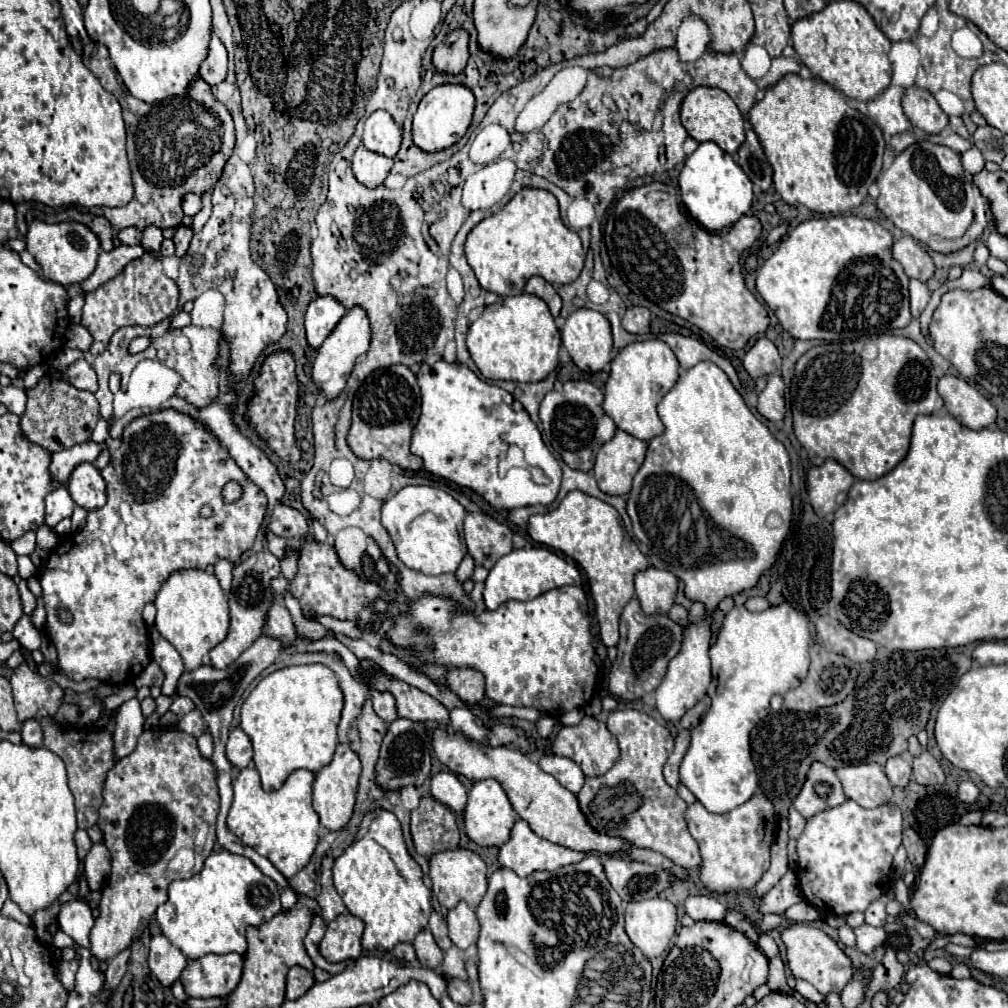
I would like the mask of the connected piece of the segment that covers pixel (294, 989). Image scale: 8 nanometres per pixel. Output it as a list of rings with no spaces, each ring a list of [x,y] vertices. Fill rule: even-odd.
[[[294,966],[288,972],[288,984],[286,984],[286,998],[296,1000],[302,994],[306,994],[314,986],[314,976],[302,966]]]

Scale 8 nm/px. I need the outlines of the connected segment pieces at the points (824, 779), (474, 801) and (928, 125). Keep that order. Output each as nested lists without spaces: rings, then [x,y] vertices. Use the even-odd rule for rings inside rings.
[[[814,762],[808,778],[794,800],[794,808],[804,816],[812,818],[820,814],[820,810],[828,810],[840,806],[846,800],[840,780],[836,778],[834,768],[828,768],[820,762]]]
[[[492,778],[474,782],[474,786],[468,792],[468,804],[464,808],[464,828],[468,838],[478,846],[502,846],[508,840],[512,826],[514,826],[514,810],[502,786]]]
[[[918,86],[908,88],[902,106],[910,122],[926,134],[940,134],[948,126],[948,116],[942,112],[940,104],[928,90]]]

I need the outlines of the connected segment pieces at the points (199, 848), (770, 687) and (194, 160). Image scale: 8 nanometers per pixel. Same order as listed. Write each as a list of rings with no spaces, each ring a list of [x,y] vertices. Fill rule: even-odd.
[[[178,728],[164,732],[162,730],[142,732],[136,750],[130,756],[118,760],[108,770],[102,796],[104,802],[98,810],[100,816],[98,826],[104,832],[104,844],[112,854],[112,874],[106,890],[102,890],[100,916],[90,932],[92,942],[90,950],[98,960],[110,960],[142,936],[156,908],[168,900],[166,890],[170,882],[188,878],[202,870],[204,860],[210,856],[216,842],[214,824],[220,808],[220,796],[216,786],[216,770],[212,762],[200,756],[196,738],[184,734]],[[182,848],[190,848],[194,852],[194,866],[188,872],[172,872],[170,862]]]
[[[786,602],[770,606],[764,612],[748,612],[744,606],[740,606],[732,608],[724,616],[724,622],[716,634],[716,642],[708,650],[714,674],[708,686],[712,704],[704,720],[692,730],[690,748],[680,764],[680,782],[698,798],[698,802],[702,802],[708,812],[724,814],[752,798],[758,786],[758,776],[750,754],[750,730],[770,714],[770,698],[774,694],[786,694],[806,678],[810,666],[808,644],[808,620]]]
[[[90,42],[84,48],[84,64],[94,72],[100,84],[118,98],[124,122],[128,130],[128,160],[134,182],[134,198],[122,208],[92,208],[89,212],[104,216],[118,232],[134,226],[144,230],[146,226],[176,228],[182,224],[184,212],[180,208],[182,198],[188,192],[204,194],[220,178],[224,164],[234,148],[234,122],[228,108],[218,102],[210,86],[202,78],[194,78],[184,96],[170,98],[166,102],[142,102],[130,96],[130,92],[118,82],[114,64],[108,58],[106,46]],[[184,108],[184,120],[174,120],[176,112]]]

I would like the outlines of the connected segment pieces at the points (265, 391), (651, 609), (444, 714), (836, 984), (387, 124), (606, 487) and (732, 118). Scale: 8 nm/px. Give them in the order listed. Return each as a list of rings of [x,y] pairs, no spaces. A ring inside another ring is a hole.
[[[278,352],[266,358],[262,366],[262,374],[254,380],[256,396],[248,404],[248,418],[256,424],[256,432],[264,438],[270,448],[288,462],[300,460],[300,450],[294,440],[294,418],[296,418],[296,402],[298,402],[298,382],[294,374],[294,358],[290,352]]]
[[[646,568],[636,574],[636,596],[644,614],[666,614],[678,592],[678,578],[668,570]]]
[[[360,660],[360,664],[362,664],[362,672],[368,674],[368,678],[374,682],[374,686],[378,690],[390,690],[394,694],[396,706],[398,706],[398,716],[408,718],[408,720],[432,720],[442,726],[450,726],[448,708],[444,704],[440,704],[436,698],[432,698],[430,694],[426,694],[402,680],[388,680],[384,676],[372,678],[370,668],[374,668],[376,672],[380,670],[380,666],[374,664],[372,660]]]
[[[792,924],[780,932],[780,940],[786,948],[786,966],[790,968],[792,976],[810,982],[822,996],[826,996],[828,992],[842,992],[842,988],[852,978],[854,966],[850,958],[826,932],[810,924]]]
[[[378,110],[370,114],[364,124],[362,146],[376,154],[394,158],[400,148],[400,136],[402,136],[402,130],[394,124],[392,116],[388,112]]]
[[[618,430],[616,436],[606,442],[598,454],[594,464],[594,476],[602,492],[624,496],[630,492],[632,478],[642,466],[648,444]]]
[[[698,86],[688,92],[680,108],[680,120],[686,132],[698,142],[716,142],[724,152],[732,154],[744,142],[744,118],[734,100],[720,88]]]

